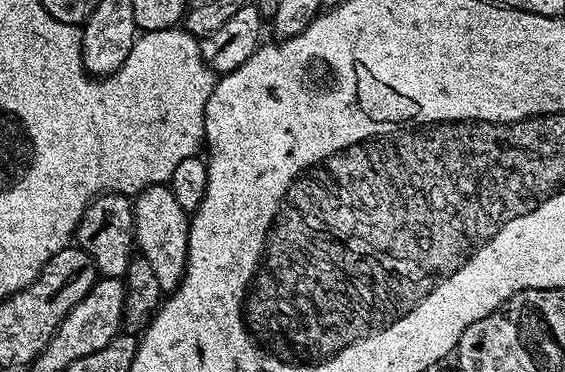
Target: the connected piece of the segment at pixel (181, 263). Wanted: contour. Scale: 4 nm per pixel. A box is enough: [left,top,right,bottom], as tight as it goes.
[132,185,190,293]

